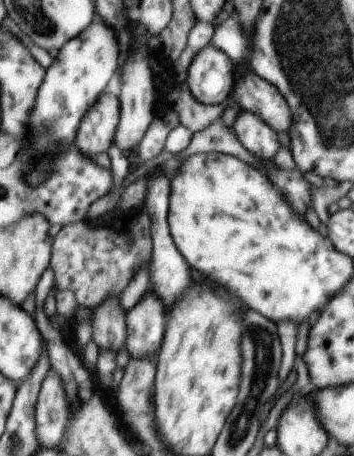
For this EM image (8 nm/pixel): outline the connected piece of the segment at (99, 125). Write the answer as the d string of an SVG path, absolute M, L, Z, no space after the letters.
M99 95L91 106L91 111L83 115L83 127L78 127L74 143L79 151L90 158L95 158L98 153L107 150L114 141L115 127L117 127L117 97L115 95Z

